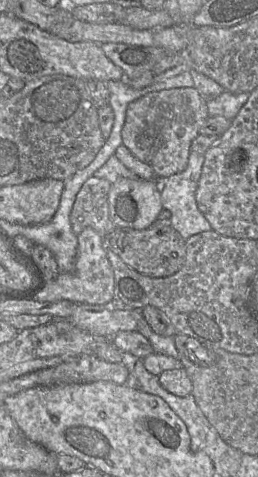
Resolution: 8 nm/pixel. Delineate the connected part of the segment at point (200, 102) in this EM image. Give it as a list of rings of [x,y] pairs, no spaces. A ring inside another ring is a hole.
[[[194,87],[150,92],[128,105],[121,132],[122,145],[136,159],[149,165],[156,178],[166,178],[186,169],[191,143],[208,117],[207,102]]]

